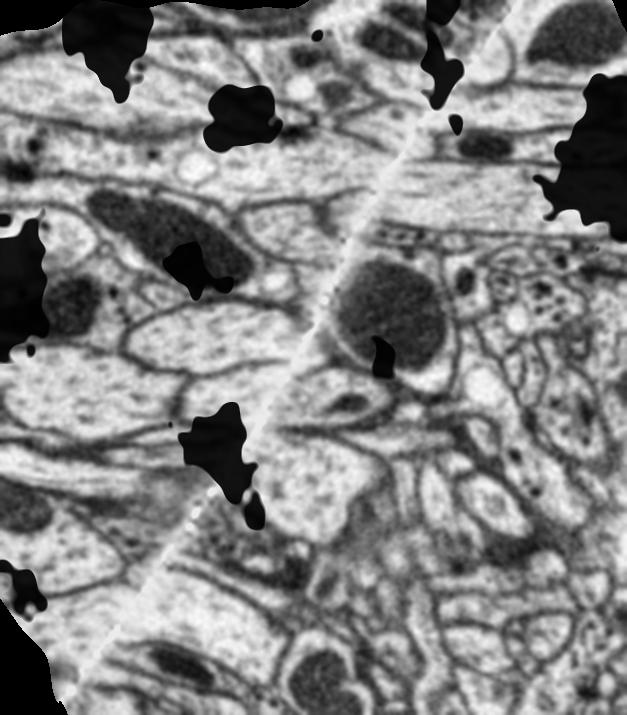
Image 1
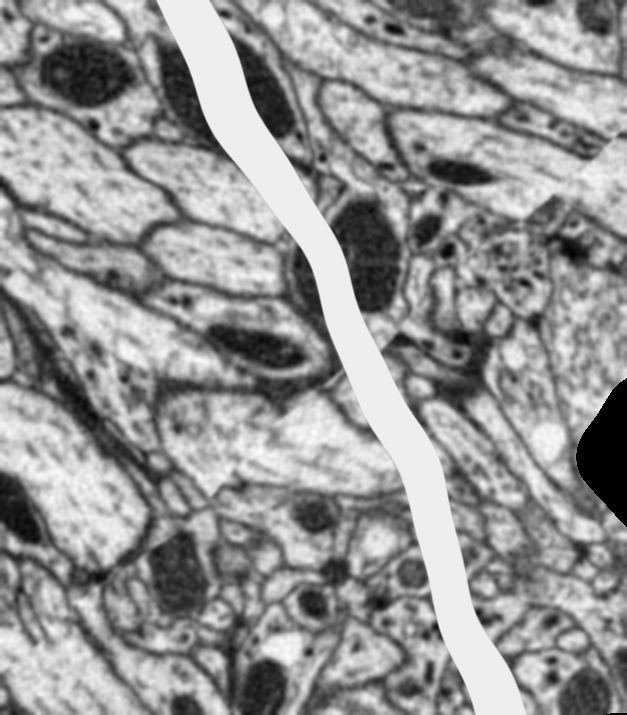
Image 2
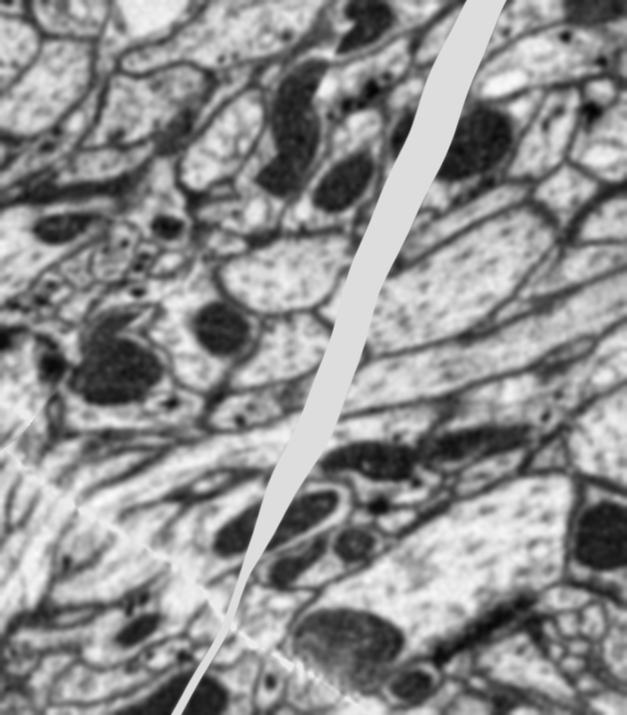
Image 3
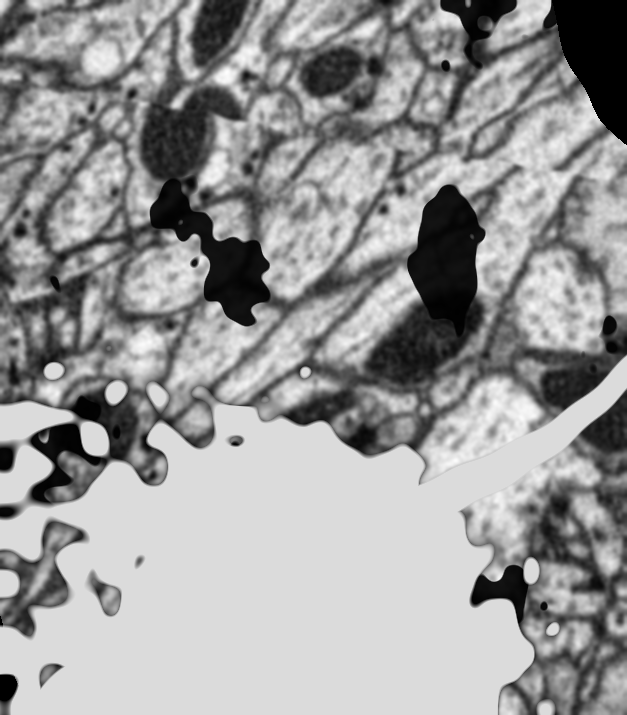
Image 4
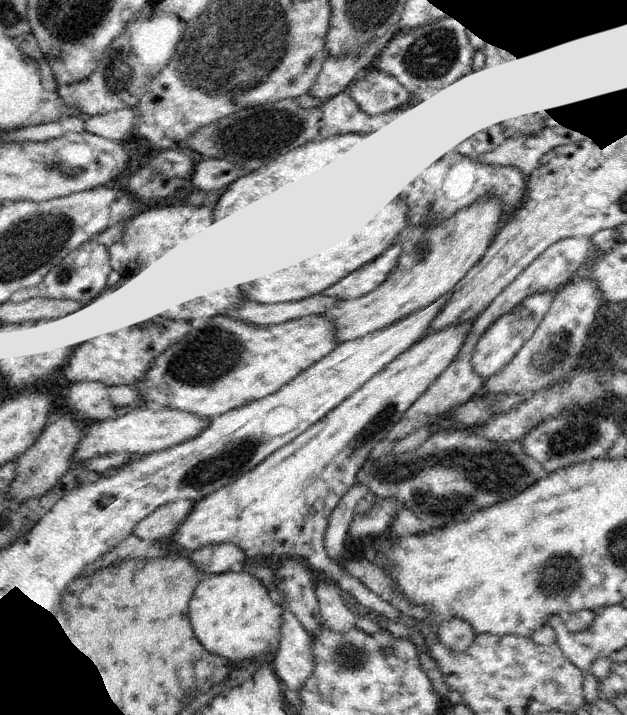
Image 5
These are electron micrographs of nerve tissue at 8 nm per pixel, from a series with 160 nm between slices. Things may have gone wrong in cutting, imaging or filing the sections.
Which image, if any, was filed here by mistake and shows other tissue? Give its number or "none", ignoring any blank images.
none

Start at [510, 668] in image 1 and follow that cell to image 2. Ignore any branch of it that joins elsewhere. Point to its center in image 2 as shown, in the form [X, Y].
[178, 565]

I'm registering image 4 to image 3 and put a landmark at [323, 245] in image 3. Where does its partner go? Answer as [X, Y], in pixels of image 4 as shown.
[249, 191]

